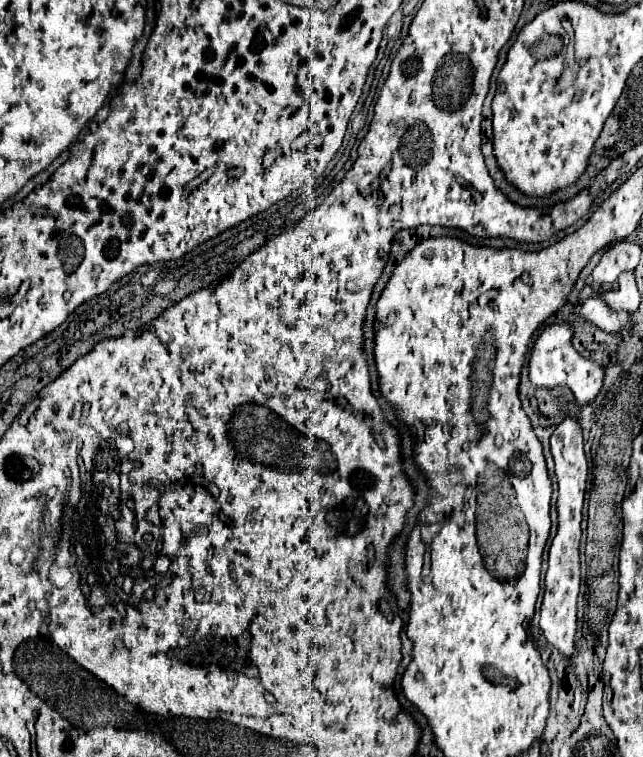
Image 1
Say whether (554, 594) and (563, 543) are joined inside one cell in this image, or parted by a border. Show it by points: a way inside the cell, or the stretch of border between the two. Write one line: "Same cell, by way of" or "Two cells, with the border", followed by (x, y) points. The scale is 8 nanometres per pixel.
Same cell, by way of (564, 569)

